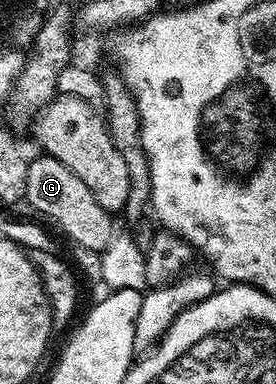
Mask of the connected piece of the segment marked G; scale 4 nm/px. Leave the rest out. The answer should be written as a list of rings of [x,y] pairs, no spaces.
[[[44,153],[38,154],[38,156],[38,159],[35,159],[35,157],[29,159],[29,168],[27,169],[27,193],[25,194],[24,202],[26,204],[30,203],[30,205],[33,206],[39,214],[46,215],[51,222],[57,223],[58,229],[61,230],[67,238],[74,239],[79,246],[86,247],[87,250],[94,251],[94,253],[104,251],[105,246],[113,240],[113,236],[115,234],[115,228],[113,228],[114,216],[110,214],[110,212],[105,211],[103,209],[103,205],[99,205],[99,201],[95,201],[95,197],[91,193],[91,189],[87,189],[87,185],[83,185],[83,181],[79,181],[79,177],[75,177],[75,173],[71,173],[71,169],[67,169],[67,165],[63,165],[59,161],[55,161],[55,157],[51,157],[50,155],[46,155]]]

